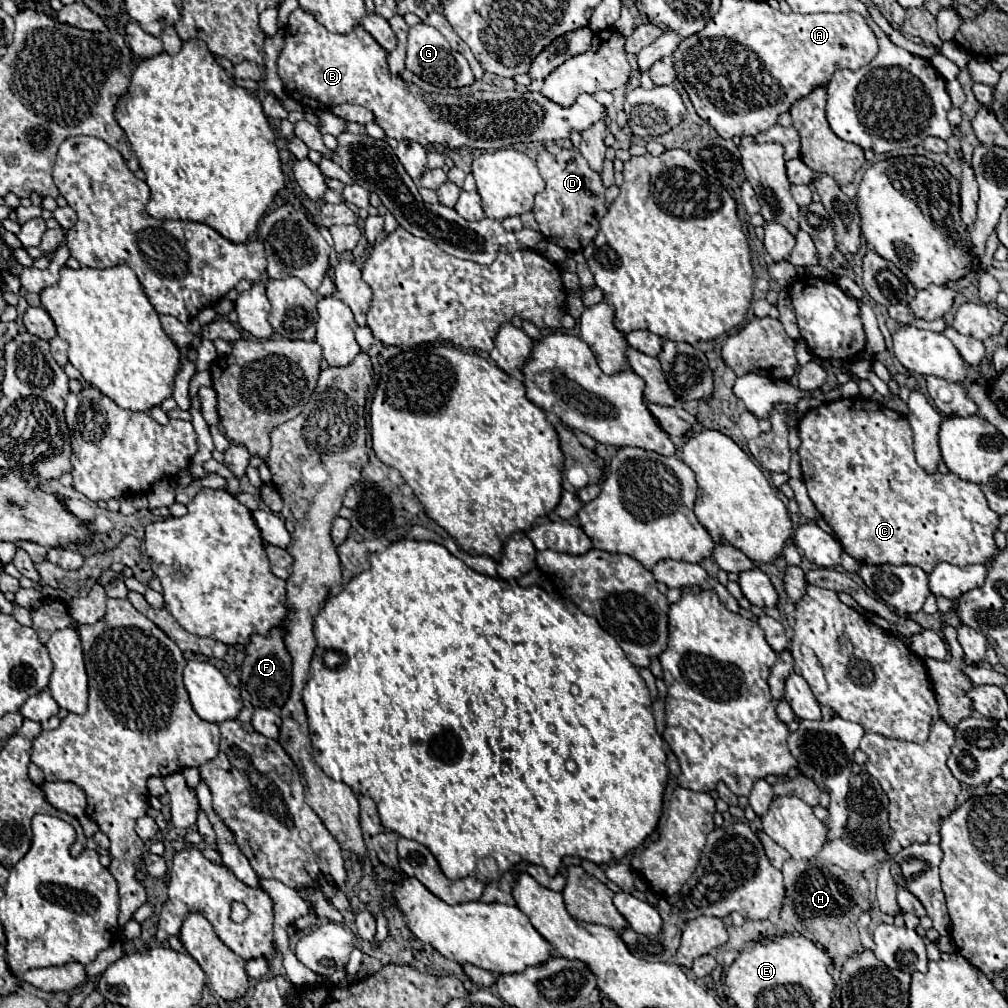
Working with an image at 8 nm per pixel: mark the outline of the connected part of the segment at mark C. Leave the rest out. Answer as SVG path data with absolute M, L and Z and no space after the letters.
M849 397L849 399L827 401L821 407L815 407L811 411L807 411L805 417L803 417L803 421L799 423L799 431L801 431L801 441L803 441L801 447L799 447L801 469L803 469L803 481L807 485L809 497L815 503L817 511L821 513L821 517L831 525L831 529L837 535L837 539L841 541L845 553L849 553L859 563L863 563L863 565L883 565L883 563L905 565L907 563L907 565L917 565L923 571L931 573L931 569L935 569L935 565L941 563L941 561L965 567L965 565L973 565L973 563L985 563L987 559L995 557L997 545L993 541L993 533L999 527L999 515L989 509L983 491L975 483L967 483L967 481L959 479L953 473L947 473L947 475L933 473L933 475L929 475L929 473L925 473L917 465L915 453L913 453L913 433L911 433L909 421L903 415L899 415L899 413L895 413L895 411L879 405L879 403L873 403L873 401L865 399L865 397Z

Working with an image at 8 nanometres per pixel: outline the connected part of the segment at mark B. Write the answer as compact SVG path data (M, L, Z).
M295 9L289 15L289 23L285 27L285 45L277 59L279 77L283 81L285 93L295 99L303 107L311 109L329 109L333 105L341 103L353 103L361 105L377 117L377 123L385 129L387 137L393 137L397 141L411 139L421 143L423 147L429 143L445 143L449 147L463 147L471 145L483 151L501 149L515 143L527 143L527 141L557 141L569 137L573 131L585 131L593 123L607 119L607 107L595 101L593 95L581 95L577 103L569 109L561 109L561 105L549 101L541 93L537 93L537 101L531 99L531 93L521 91L475 91L475 93L457 93L457 95L435 95L435 93L423 93L417 85L405 83L399 75L389 73L387 69L387 53L365 33L361 25L357 25L351 33L331 33L327 31L311 13L303 9Z

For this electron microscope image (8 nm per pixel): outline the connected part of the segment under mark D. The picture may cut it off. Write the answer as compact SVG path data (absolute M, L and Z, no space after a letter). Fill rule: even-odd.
M563 149L559 155L541 151L537 155L537 167L547 183L545 191L535 197L533 207L539 231L545 235L547 241L567 249L569 253L583 251L595 239L599 221L607 213L605 187L601 183L601 177L593 173L593 169L589 169L587 161L577 149Z

